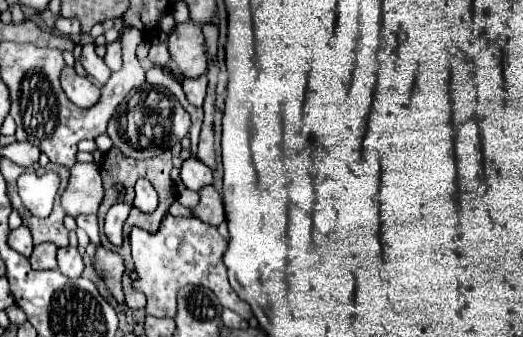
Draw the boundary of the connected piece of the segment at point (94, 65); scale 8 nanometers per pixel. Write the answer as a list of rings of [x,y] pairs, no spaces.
[[[86,44],[84,48],[82,48],[82,58],[80,58],[80,62],[82,62],[82,66],[84,66],[84,70],[88,72],[88,76],[92,76],[94,80],[96,80],[96,84],[100,84],[100,86],[104,86],[106,82],[108,82],[108,78],[110,78],[110,68],[106,66],[106,62],[94,52],[94,44]]]

